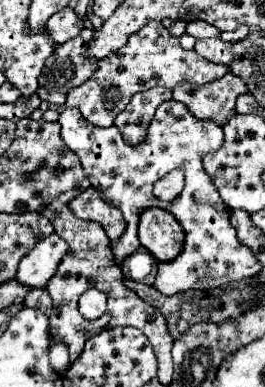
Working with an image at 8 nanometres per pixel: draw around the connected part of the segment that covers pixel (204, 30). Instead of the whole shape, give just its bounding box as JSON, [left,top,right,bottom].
[187,19,221,39]

